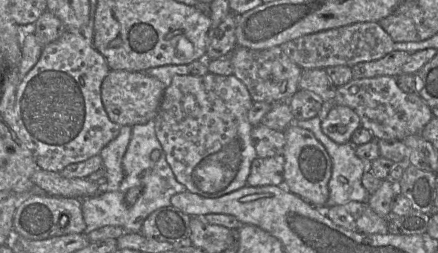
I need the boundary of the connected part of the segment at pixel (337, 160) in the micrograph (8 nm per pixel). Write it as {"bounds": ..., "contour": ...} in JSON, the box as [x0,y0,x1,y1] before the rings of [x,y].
{"bounds":[294,116,370,208],"contour":[[[318,116],[308,120],[294,119],[294,123],[310,130],[330,156],[332,174],[328,183],[329,198],[325,208],[351,201],[366,202],[370,194],[362,185],[362,175],[367,169],[367,163],[356,155],[356,146],[351,141],[339,144],[331,140],[323,133]]]}

